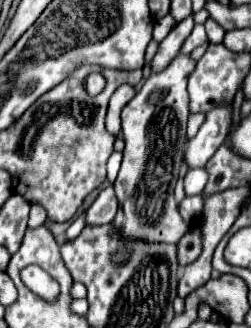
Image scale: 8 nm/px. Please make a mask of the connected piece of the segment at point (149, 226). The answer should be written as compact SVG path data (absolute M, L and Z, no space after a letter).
M178 54L164 70L150 74L144 86L122 110L122 132L126 140L124 160L114 182L118 198L118 212L112 220L112 228L124 240L124 248L112 254L112 262L122 266L130 260L130 242L166 242L176 244L188 230L188 224L180 218L174 200L174 188L180 174L180 164L186 146L186 120L188 120L188 76L196 68L196 60Z

